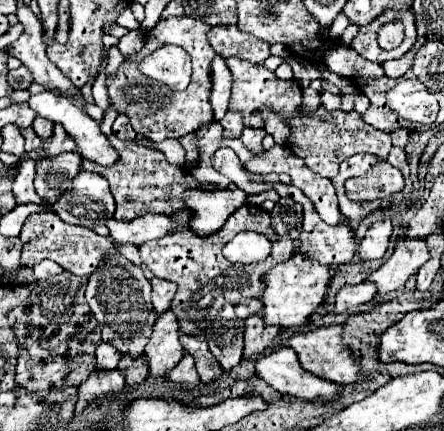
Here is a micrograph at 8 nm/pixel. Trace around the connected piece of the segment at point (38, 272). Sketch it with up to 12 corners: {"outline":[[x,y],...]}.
{"outline":[[45,259],[33,267],[35,279],[47,279],[63,269]]}

